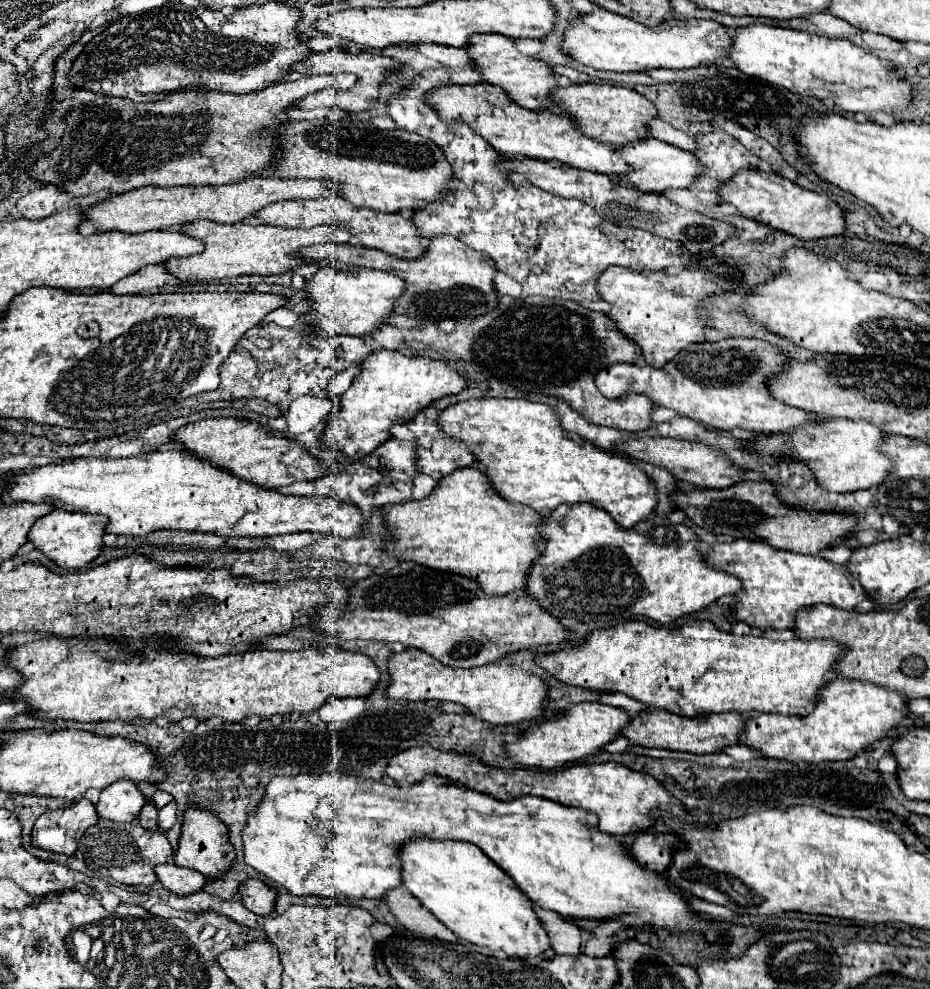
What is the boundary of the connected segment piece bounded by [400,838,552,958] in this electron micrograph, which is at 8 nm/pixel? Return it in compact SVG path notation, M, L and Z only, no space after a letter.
M418 838L410 840L404 844L400 850L400 860L402 860L402 882L404 886L444 924L448 926L458 938L468 940L476 946L484 946L490 952L502 952L508 958L526 958L526 956L536 956L552 948L550 938L546 930L542 928L538 914L532 908L532 900L516 888L510 876L496 866L480 848L468 842L452 842L452 840L428 840L428 838Z

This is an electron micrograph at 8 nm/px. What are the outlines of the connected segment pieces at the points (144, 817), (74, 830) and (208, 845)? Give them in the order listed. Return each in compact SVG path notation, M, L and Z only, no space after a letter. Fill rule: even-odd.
M148 802L144 808L142 808L142 812L140 812L140 818L138 818L138 822L140 822L140 826L142 828L148 828L148 830L152 830L152 832L160 832L160 828L158 828L158 824L156 824L156 806L154 806L154 802Z
M82 798L70 808L52 810L42 814L32 828L32 844L42 850L72 856L78 840L88 826L98 822L96 808L90 800Z
M202 808L186 810L186 818L182 824L182 836L180 836L180 848L174 856L174 864L182 868L192 868L200 872L206 880L216 880L232 868L236 852L232 844L228 842L228 830L224 828L224 824L220 824L218 818L208 818L208 816L210 814L206 814Z

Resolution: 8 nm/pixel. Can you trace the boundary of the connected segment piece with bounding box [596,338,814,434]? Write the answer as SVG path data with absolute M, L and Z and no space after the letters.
M726 338L718 342L696 342L682 348L674 360L662 368L640 364L612 364L596 374L596 386L606 398L626 392L646 394L656 406L670 408L680 416L710 424L718 430L744 428L750 432L786 432L788 428L814 422L804 410L780 404L768 392L768 374L776 374L788 362L772 344L754 338Z

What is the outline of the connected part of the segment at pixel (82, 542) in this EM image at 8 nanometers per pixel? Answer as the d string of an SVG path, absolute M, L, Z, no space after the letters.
M52 508L52 512L48 512L46 516L42 516L34 522L34 526L28 532L28 542L32 542L36 550L46 554L60 568L78 570L78 568L84 568L88 562L92 562L100 554L104 526L106 526L104 516L76 514L76 512Z

